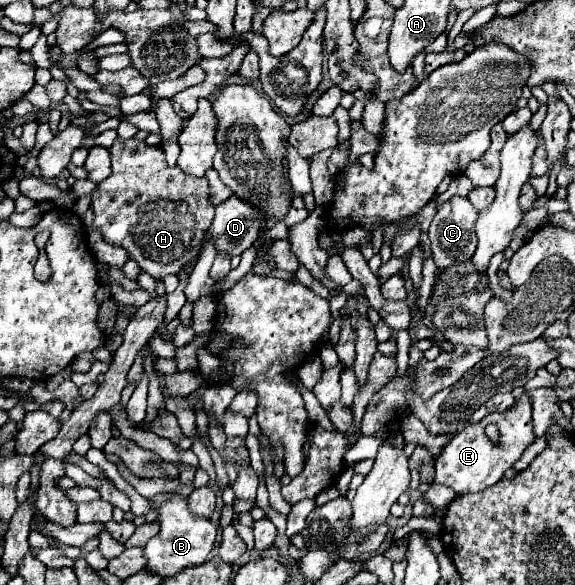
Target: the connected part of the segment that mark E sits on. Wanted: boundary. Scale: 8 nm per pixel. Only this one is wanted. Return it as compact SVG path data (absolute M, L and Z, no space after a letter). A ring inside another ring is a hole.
M528 395L516 399L516 403L504 413L490 413L478 425L466 425L454 439L444 447L442 455L436 461L436 483L454 489L458 495L478 493L494 485L504 473L522 457L522 451L534 443L534 423L532 423L532 401ZM494 423L500 429L500 445L492 445L492 441L484 435L484 425Z

